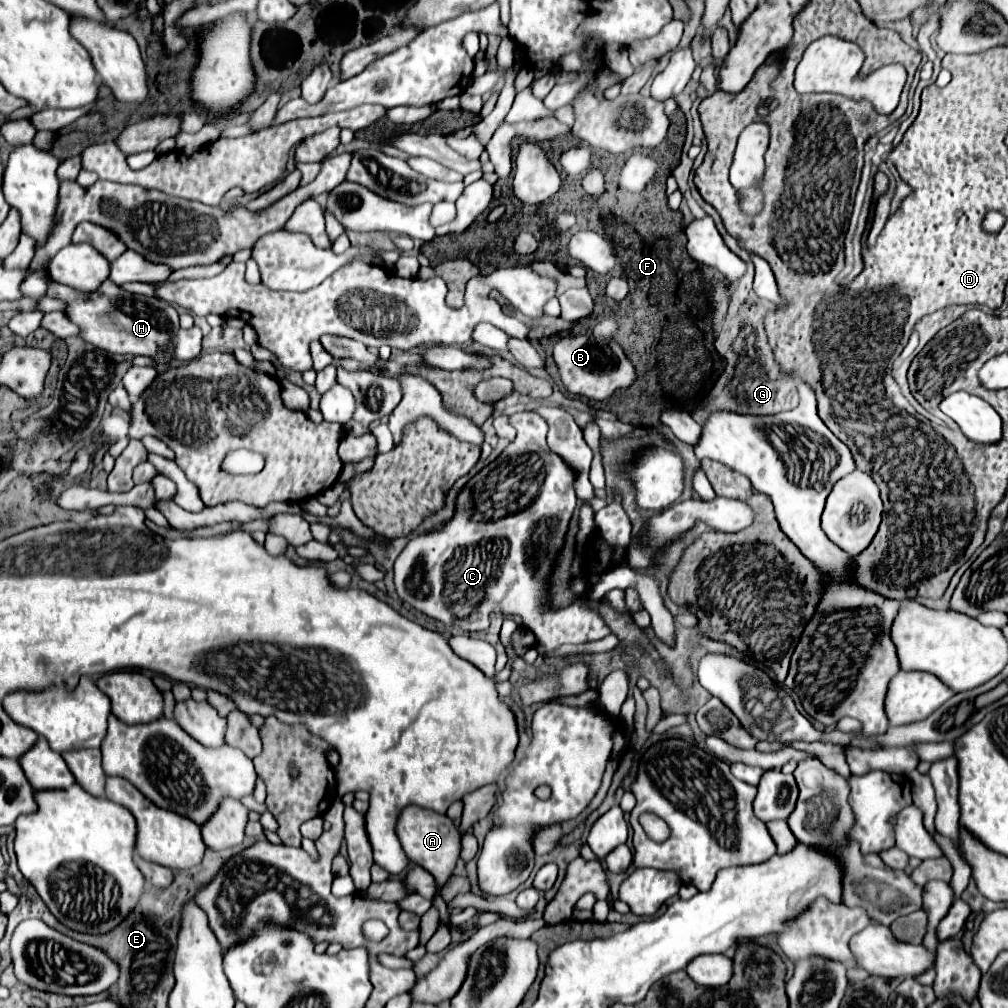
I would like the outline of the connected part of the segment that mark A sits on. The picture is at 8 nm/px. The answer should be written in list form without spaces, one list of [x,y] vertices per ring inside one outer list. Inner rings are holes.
[[[405,807],[399,815],[397,835],[411,863],[427,869],[439,885],[453,875],[457,861],[461,859],[461,833],[447,815],[439,815],[421,807]]]

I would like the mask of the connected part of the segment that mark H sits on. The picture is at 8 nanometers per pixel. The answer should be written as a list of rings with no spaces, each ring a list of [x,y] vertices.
[[[47,279],[47,291],[45,291],[45,297],[53,297],[53,299],[61,299],[65,303],[65,315],[69,321],[73,321],[77,327],[79,327],[79,337],[85,341],[85,343],[91,343],[103,351],[109,351],[109,353],[131,353],[131,355],[147,355],[147,357],[155,357],[155,363],[169,363],[171,361],[171,355],[163,355],[159,351],[161,345],[167,345],[169,339],[173,337],[173,333],[177,333],[179,329],[179,315],[177,311],[165,303],[163,299],[157,299],[157,297],[145,297],[145,295],[135,295],[135,293],[129,293],[125,291],[123,287],[115,285],[113,281],[107,279],[105,285],[101,285],[97,291],[93,293],[81,293],[69,285],[61,285],[53,279]]]

